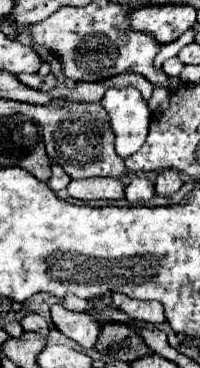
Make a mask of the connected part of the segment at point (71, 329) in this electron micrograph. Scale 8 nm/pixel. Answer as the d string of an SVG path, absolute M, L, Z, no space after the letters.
M62 304L50 308L54 326L82 348L92 348L100 334L100 324L88 312L70 312Z

